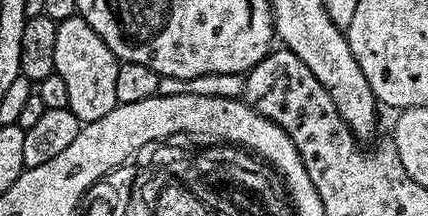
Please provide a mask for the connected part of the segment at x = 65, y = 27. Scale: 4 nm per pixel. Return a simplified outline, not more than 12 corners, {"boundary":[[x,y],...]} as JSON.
{"boundary":[[83,17],[60,21],[55,74],[90,124],[117,107],[118,58]]}

